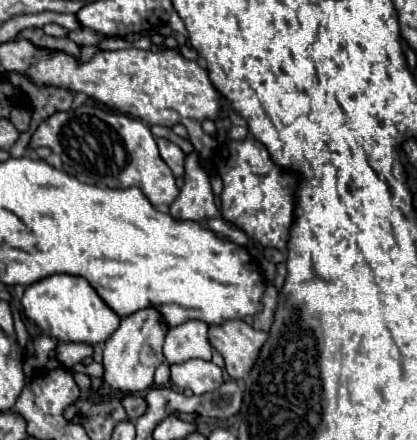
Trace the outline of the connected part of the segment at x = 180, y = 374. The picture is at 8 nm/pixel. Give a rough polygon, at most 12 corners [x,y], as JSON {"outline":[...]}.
{"outline":[[189,360],[171,366],[171,380],[207,394],[223,384],[213,362]]}

